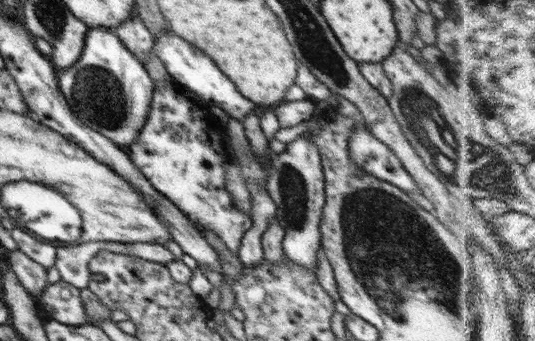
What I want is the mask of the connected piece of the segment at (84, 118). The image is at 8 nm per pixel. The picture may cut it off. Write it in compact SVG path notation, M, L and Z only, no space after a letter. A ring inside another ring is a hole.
M88 29L80 59L70 67L57 71L60 92L69 109L85 125L112 140L116 145L130 146L143 128L151 111L153 80L147 74L143 63L124 47L113 30Z

